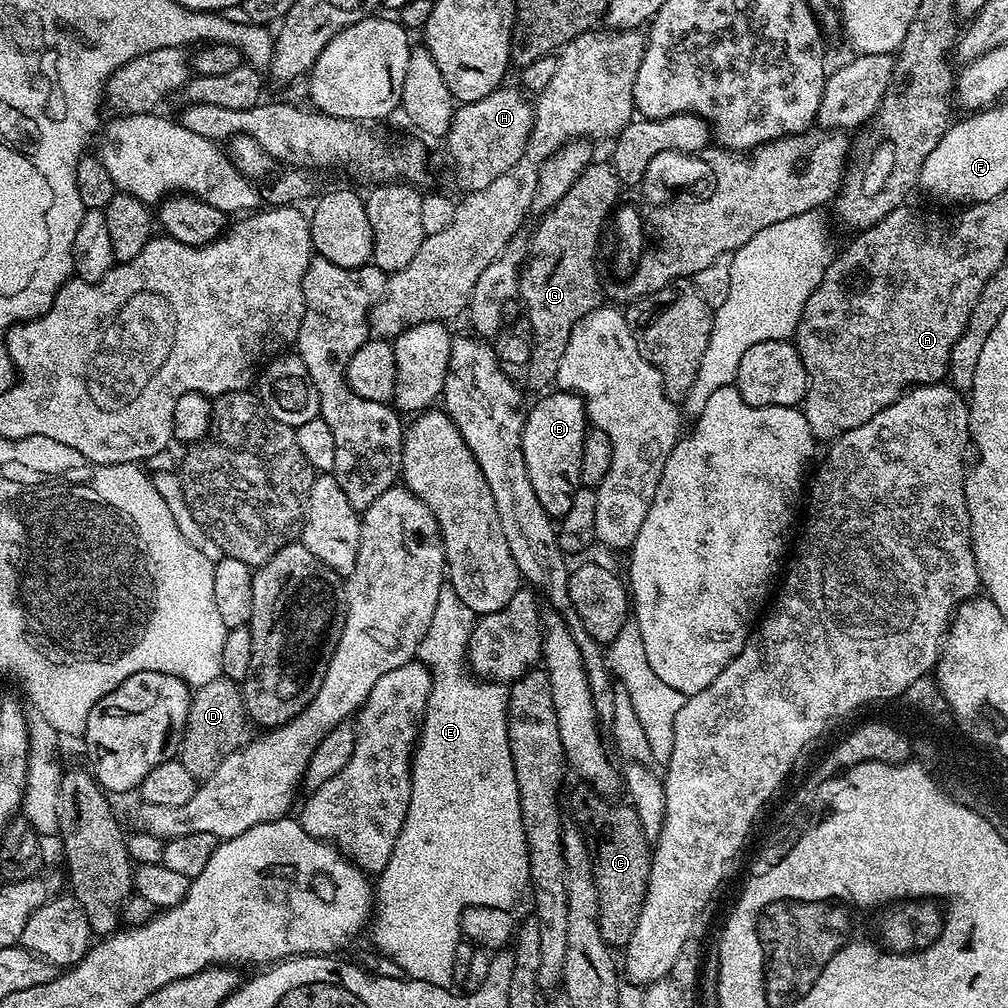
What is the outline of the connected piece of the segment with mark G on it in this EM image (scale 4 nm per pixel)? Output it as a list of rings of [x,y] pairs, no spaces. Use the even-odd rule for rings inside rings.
[[[593,162],[585,168],[584,172],[574,182],[574,186],[570,186],[570,190],[566,190],[566,194],[562,194],[562,198],[559,202],[546,213],[543,213],[539,217],[540,220],[536,224],[536,229],[532,232],[532,240],[530,236],[530,255],[525,259],[523,269],[520,273],[520,291],[518,293],[519,303],[524,303],[528,307],[528,324],[532,327],[530,331],[530,339],[532,341],[532,353],[528,359],[526,365],[526,377],[528,376],[528,384],[532,388],[544,388],[540,390],[548,390],[556,383],[556,375],[558,374],[558,362],[562,362],[562,354],[566,354],[566,342],[570,342],[570,334],[572,333],[572,327],[583,318],[586,314],[590,314],[598,307],[601,307],[602,300],[600,300],[600,276],[596,273],[596,247],[600,244],[600,227],[613,215],[614,209],[617,207],[620,199],[620,191],[622,191],[622,185],[616,176],[616,171],[613,170],[611,163]]]

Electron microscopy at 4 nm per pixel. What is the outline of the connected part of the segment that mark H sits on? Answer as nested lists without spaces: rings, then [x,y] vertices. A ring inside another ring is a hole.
[[[498,87],[486,94],[486,98],[478,98],[478,102],[460,104],[455,109],[448,132],[442,137],[452,180],[461,188],[461,193],[477,192],[490,186],[490,182],[506,174],[526,150],[534,122],[534,104],[519,87],[508,87]]]

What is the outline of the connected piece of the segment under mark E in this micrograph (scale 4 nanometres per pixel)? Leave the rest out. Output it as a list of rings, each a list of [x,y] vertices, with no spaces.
[[[445,671],[441,680],[435,681],[428,693],[428,704],[424,708],[424,723],[420,726],[420,735],[412,753],[412,793],[410,806],[406,814],[406,822],[402,822],[402,834],[398,834],[398,842],[394,842],[394,850],[386,862],[386,866],[378,873],[374,884],[374,915],[370,920],[372,940],[375,951],[386,958],[393,959],[410,980],[430,982],[439,988],[452,988],[452,967],[454,966],[454,950],[462,938],[460,931],[460,915],[466,908],[474,906],[492,906],[494,908],[513,907],[512,903],[520,896],[520,891],[529,887],[528,879],[528,843],[522,826],[522,806],[518,794],[518,778],[514,774],[514,758],[510,754],[508,741],[508,688],[491,680],[478,678],[474,684],[466,684],[457,680],[457,675]]]

